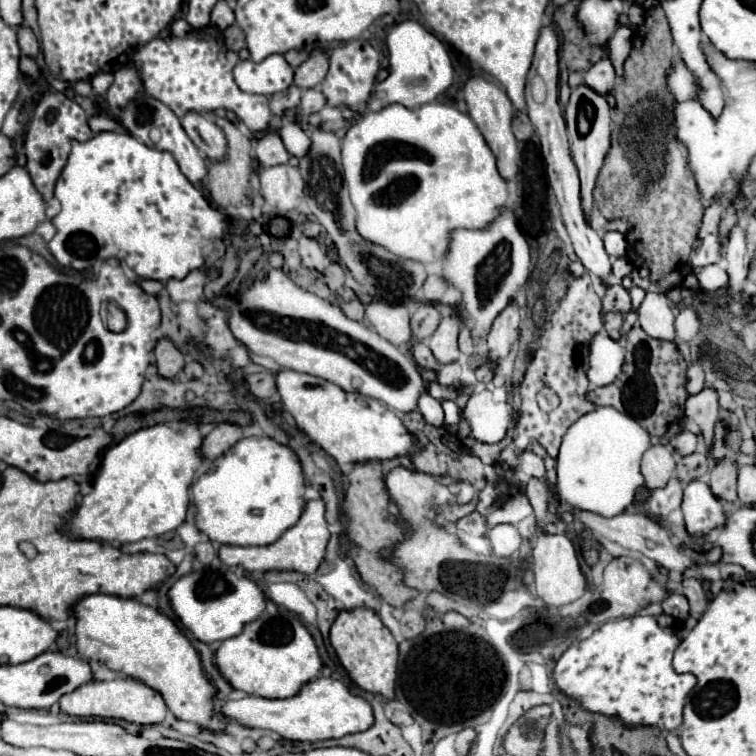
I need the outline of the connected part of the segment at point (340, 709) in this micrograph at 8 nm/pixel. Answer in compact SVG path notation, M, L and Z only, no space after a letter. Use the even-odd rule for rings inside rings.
M319 677L307 683L299 695L289 699L263 699L263 697L245 697L245 699L229 698L223 705L223 715L227 719L239 721L247 727L271 729L285 739L291 741L325 741L337 739L343 735L359 733L375 723L375 715L371 705L361 695L353 695L343 681L335 681L331 677Z

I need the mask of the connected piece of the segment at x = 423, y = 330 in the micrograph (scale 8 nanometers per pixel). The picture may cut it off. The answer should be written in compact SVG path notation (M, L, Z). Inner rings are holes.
M423 303L411 317L411 329L413 329L413 337L415 341L423 341L427 337L433 335L435 327L441 321L441 313L437 309L435 303Z

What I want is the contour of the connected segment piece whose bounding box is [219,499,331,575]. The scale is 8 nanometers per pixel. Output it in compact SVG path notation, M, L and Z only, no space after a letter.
M323 499L309 501L301 519L287 529L275 543L265 545L265 547L237 547L237 545L221 545L219 557L225 565L241 565L247 571L269 571L269 569L279 569L279 571L299 571L305 575L313 575L319 567L319 563L325 557L327 543L331 539L331 533L327 529L327 519L325 519L325 507Z

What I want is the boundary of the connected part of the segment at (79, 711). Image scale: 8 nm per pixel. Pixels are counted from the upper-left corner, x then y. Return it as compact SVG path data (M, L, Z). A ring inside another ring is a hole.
M125 677L115 681L91 681L77 687L73 693L67 693L59 699L61 711L73 717L103 717L103 719L125 719L137 725L155 725L165 721L167 705L159 691L147 687L145 683Z

